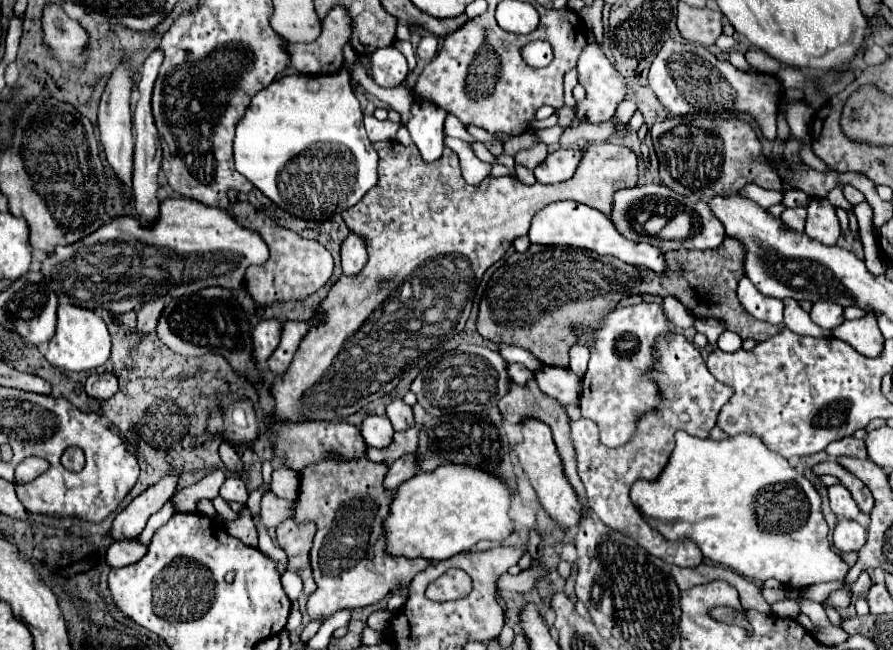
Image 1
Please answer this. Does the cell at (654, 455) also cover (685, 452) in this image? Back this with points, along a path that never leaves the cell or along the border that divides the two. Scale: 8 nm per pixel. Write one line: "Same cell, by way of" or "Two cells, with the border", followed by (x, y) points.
Two cells, with the border (660, 475), (660, 473), (662, 473), (662, 471), (664, 470), (664, 467), (666, 467), (666, 465), (668, 464), (672, 451), (675, 449), (676, 434)

